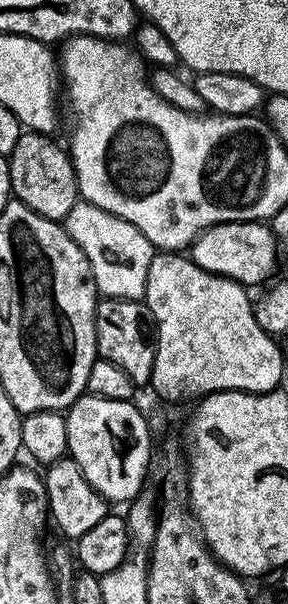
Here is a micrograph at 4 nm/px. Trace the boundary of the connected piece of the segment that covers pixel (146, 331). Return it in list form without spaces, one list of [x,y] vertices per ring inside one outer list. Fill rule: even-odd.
[[[101,298],[96,304],[96,350],[99,358],[114,361],[134,385],[151,384],[156,340],[147,303],[138,299]]]

